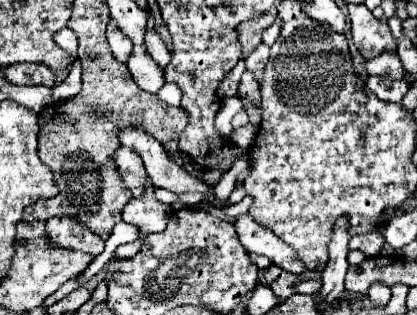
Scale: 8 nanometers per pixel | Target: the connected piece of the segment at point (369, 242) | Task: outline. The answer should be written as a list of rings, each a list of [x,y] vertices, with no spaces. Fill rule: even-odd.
[[[370,232],[370,234],[362,234],[362,236],[352,236],[350,250],[360,250],[366,256],[380,256],[382,244],[384,244],[384,236]]]

